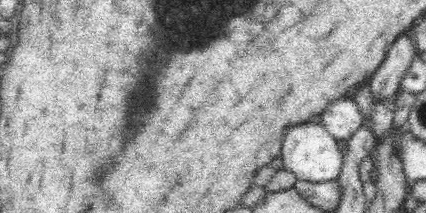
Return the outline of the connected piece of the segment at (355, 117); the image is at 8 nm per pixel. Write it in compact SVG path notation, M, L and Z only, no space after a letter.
M350 94L330 102L321 113L321 125L337 140L348 140L362 125L360 108Z

